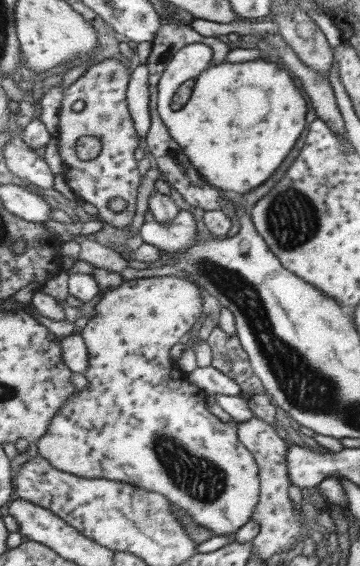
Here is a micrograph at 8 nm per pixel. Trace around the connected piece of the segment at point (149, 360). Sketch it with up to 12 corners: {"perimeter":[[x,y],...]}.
{"perimeter":[[189,278],[102,293],[90,387],[36,443],[234,534],[259,479],[171,349]]}

